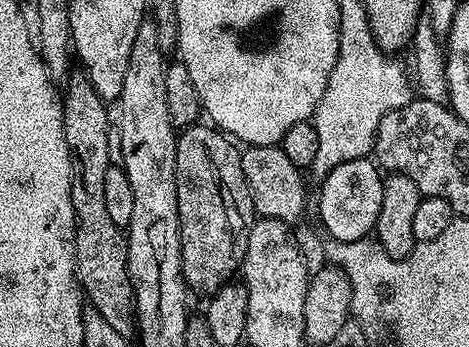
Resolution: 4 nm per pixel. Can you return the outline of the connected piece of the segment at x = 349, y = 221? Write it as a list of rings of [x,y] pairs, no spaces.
[[[371,158],[341,162],[328,176],[322,177],[319,188],[319,220],[332,240],[357,242],[368,239],[375,231],[377,214],[381,214],[381,194],[385,176]]]

